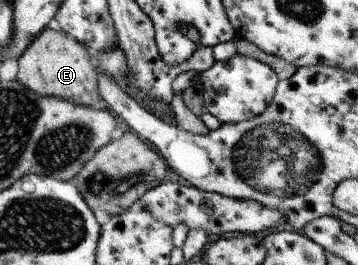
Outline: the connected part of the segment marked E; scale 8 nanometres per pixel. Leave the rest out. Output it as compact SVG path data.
M55 25L35 36L18 59L18 67L17 80L38 95L60 97L86 107L106 106L98 93L98 73L88 49Z

